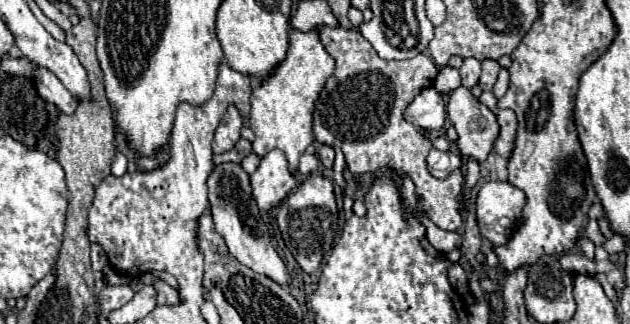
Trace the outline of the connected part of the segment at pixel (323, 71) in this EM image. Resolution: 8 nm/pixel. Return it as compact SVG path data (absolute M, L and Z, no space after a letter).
M291 29L289 31L289 51L287 57L271 77L267 77L261 85L257 85L251 93L251 113L249 127L255 133L253 151L263 157L271 149L281 149L287 155L289 167L295 171L299 165L299 157L305 153L307 145L315 141L313 135L313 109L319 93L325 87L325 81L333 75L335 61L327 53L325 45L321 45L319 31L311 29L307 33Z

